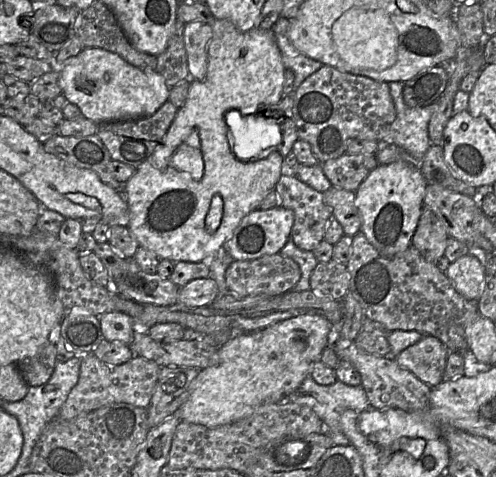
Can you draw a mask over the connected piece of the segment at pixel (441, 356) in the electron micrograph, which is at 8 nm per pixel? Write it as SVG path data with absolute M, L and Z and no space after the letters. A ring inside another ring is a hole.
M424 335L416 344L401 351L394 360L399 366L434 388L444 380L449 352L438 338Z

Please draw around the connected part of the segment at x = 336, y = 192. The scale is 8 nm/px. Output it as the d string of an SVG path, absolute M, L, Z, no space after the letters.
M332 186L323 194L332 216L341 224L344 235L353 237L360 232L361 217L355 206L355 192Z

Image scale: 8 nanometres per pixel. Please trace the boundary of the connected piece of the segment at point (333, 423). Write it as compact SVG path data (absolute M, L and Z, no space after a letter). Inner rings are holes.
M310 374L283 401L310 407L324 423L333 444L342 446L350 445L342 430L342 413L346 410L364 411L370 408L362 386L349 386L338 380L331 385L320 385Z

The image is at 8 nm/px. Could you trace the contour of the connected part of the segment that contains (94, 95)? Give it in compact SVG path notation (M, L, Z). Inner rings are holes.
M83 48L78 55L67 59L58 81L62 94L68 102L77 105L83 117L96 124L149 117L169 101L170 88L159 73L154 70L141 70L125 61L118 54L102 48Z

